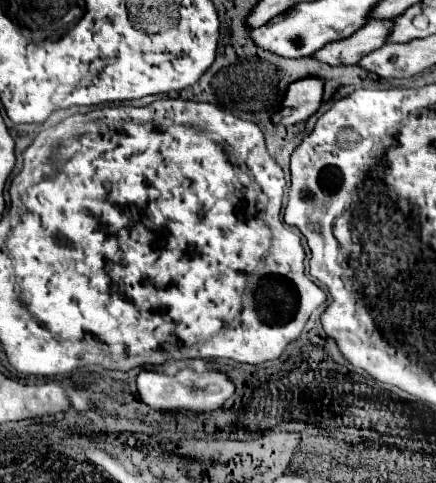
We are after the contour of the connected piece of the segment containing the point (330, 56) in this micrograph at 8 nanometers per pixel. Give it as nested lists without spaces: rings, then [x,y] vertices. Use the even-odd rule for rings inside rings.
[[[369,20],[363,28],[351,34],[351,38],[329,42],[321,50],[317,50],[311,58],[323,64],[331,64],[331,66],[357,64],[365,54],[385,44],[391,26],[393,26],[393,20]]]

